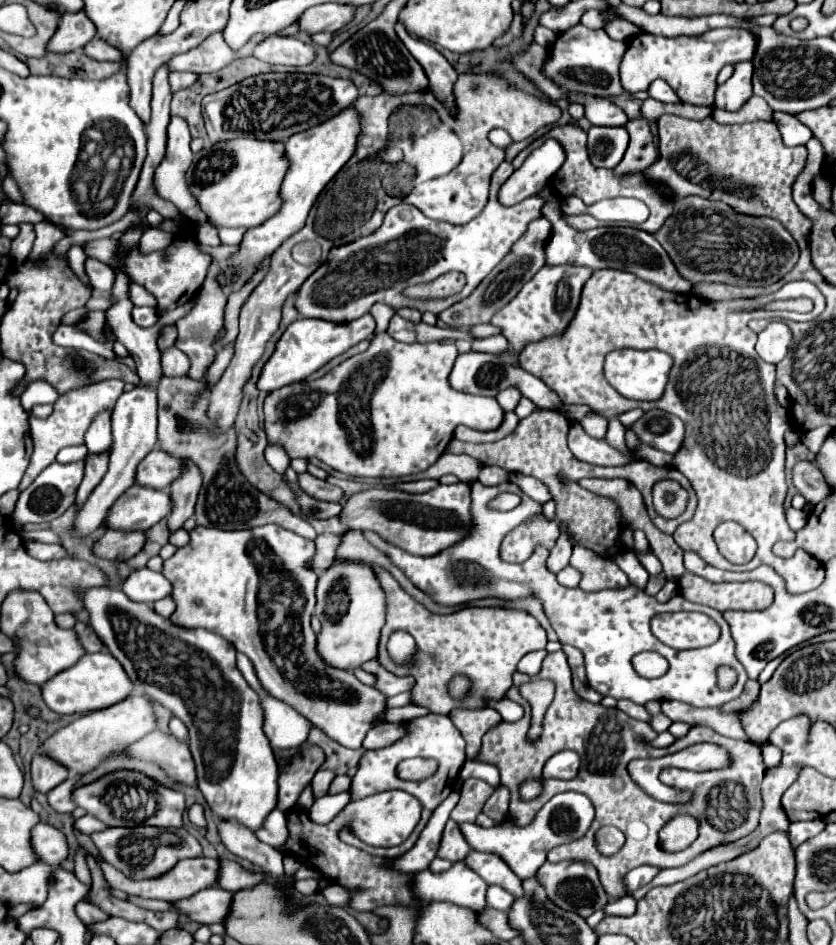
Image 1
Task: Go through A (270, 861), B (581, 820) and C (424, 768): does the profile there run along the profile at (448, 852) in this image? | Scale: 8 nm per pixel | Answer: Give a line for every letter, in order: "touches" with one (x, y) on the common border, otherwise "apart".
A: apart
B: touches (464, 837)
C: apart

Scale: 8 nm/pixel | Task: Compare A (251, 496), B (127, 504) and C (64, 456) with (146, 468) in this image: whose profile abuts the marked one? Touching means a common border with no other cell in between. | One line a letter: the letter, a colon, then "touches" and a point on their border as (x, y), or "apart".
A: touches (167, 452)
B: touches (149, 487)
C: apart

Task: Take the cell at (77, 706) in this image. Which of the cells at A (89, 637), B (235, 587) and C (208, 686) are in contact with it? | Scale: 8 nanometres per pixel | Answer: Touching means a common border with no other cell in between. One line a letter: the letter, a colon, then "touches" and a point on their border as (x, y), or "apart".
A: touches (94, 652)
B: apart
C: touches (122, 667)

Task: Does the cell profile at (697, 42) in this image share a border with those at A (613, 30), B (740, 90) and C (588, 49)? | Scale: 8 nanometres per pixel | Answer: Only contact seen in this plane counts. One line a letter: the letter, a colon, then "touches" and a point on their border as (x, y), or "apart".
A: touches (634, 36)
B: touches (714, 95)
C: touches (619, 68)

